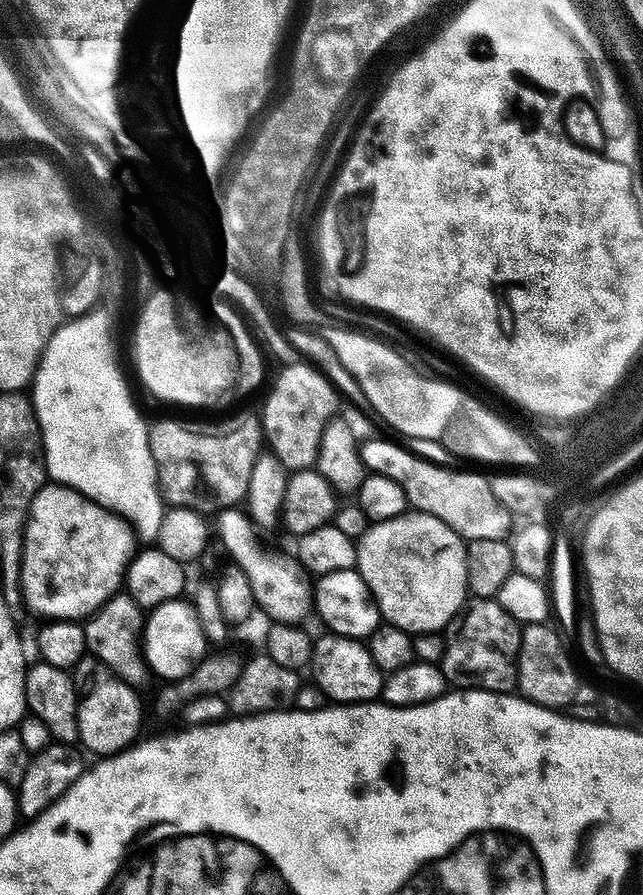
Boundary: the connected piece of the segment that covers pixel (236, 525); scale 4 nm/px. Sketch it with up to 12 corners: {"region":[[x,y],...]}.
{"region":[[239,507],[215,520],[257,609],[303,625],[314,584],[295,555],[267,548]]}

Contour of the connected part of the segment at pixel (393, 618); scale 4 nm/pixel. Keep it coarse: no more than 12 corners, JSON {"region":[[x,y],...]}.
{"region":[[409,510],[369,523],[355,571],[383,623],[443,633],[466,541]]}

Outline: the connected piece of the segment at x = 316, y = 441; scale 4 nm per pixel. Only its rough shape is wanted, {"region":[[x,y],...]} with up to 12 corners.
{"region":[[311,363],[267,389],[262,427],[289,470],[312,468],[338,393]]}

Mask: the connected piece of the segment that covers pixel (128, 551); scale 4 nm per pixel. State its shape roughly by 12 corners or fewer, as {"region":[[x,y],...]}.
{"region":[[45,483],[24,522],[20,591],[83,621],[121,591],[131,524]]}

